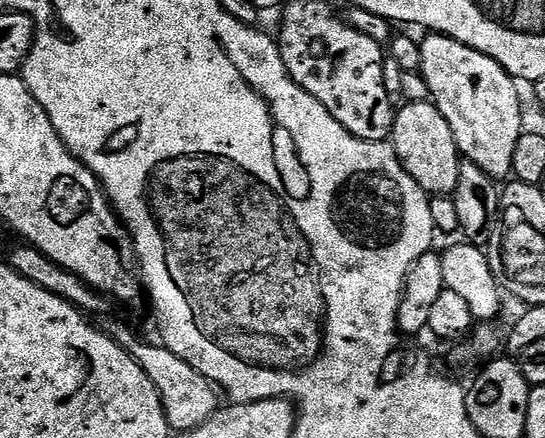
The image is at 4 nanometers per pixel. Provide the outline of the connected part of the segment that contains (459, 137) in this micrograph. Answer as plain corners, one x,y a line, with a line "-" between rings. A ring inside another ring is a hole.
440,34
426,37
420,41
421,77
427,82
431,102
455,134
457,151
487,175
508,177
513,170
515,142
523,131
518,81
499,62
463,42

